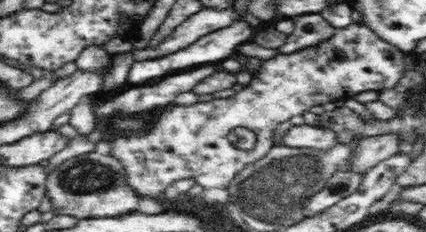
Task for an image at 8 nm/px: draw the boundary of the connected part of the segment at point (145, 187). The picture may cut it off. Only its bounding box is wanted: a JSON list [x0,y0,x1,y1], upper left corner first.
[110,23,407,199]

